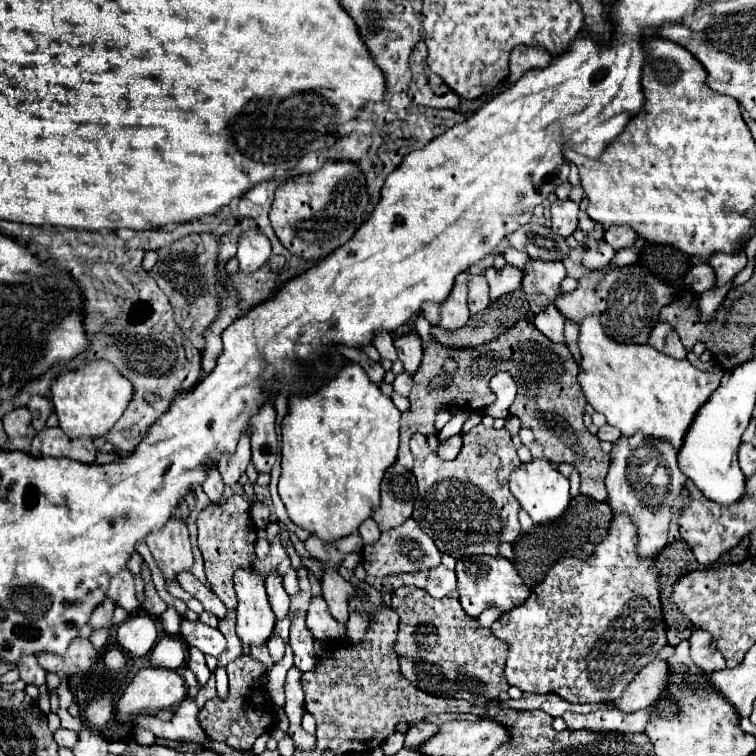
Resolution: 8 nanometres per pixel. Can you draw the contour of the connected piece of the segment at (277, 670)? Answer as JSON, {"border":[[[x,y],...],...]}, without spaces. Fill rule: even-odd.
{"border":[[[285,644],[285,656],[269,670],[267,674],[267,692],[271,696],[271,702],[275,706],[283,706],[285,704],[285,674],[287,670],[293,666],[293,650],[289,648],[289,644]]]}

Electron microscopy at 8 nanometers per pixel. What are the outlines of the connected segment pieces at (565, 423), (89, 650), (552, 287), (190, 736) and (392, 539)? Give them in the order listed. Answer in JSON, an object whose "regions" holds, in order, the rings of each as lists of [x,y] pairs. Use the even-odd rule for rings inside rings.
{"regions":[[[[519,320],[505,334],[495,340],[481,344],[483,350],[471,348],[445,348],[435,338],[425,344],[423,360],[413,376],[413,390],[409,394],[411,408],[401,416],[400,443],[396,462],[403,468],[409,462],[409,438],[417,432],[429,436],[435,434],[433,422],[439,408],[459,408],[459,410],[483,410],[495,402],[495,394],[489,388],[489,380],[495,372],[507,370],[517,384],[517,398],[511,406],[511,414],[521,420],[525,428],[535,432],[535,440],[543,446],[543,454],[551,462],[567,462],[581,470],[581,488],[583,496],[589,496],[597,502],[607,500],[605,476],[609,468],[609,454],[601,450],[599,438],[591,436],[583,424],[585,396],[579,388],[577,374],[579,366],[573,360],[565,344],[553,344],[543,336],[531,322]],[[453,358],[459,368],[449,376],[449,384],[443,390],[429,390],[429,384],[439,374],[443,374],[443,360]]],[[[75,638],[63,656],[41,652],[37,660],[47,672],[55,672],[59,678],[69,678],[77,672],[89,672],[97,660],[97,650],[87,638]]],[[[529,260],[525,264],[521,288],[527,296],[527,302],[533,314],[543,312],[543,308],[551,304],[557,294],[561,294],[559,284],[563,278],[565,278],[563,262]]],[[[183,698],[183,702],[177,706],[171,720],[159,720],[155,716],[139,714],[133,720],[135,728],[151,730],[157,738],[169,738],[169,740],[191,740],[191,742],[203,742],[205,732],[199,728],[197,722],[197,702],[195,698]]],[[[407,518],[401,526],[391,528],[389,532],[381,532],[381,538],[371,544],[363,546],[363,568],[367,570],[369,576],[385,578],[389,574],[401,574],[401,572],[421,572],[421,570],[431,570],[441,564],[441,552],[437,550],[435,542],[415,524],[413,518]]]]}

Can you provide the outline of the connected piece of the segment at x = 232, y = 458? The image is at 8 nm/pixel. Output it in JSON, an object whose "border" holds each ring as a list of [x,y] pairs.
{"border":[[[243,432],[237,444],[235,454],[223,454],[219,458],[219,472],[223,476],[223,482],[227,486],[233,486],[239,476],[245,472],[247,464],[251,462],[251,446],[249,446],[249,434]]]}

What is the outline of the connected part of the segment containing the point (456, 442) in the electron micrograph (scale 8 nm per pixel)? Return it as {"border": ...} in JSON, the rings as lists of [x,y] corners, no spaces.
{"border":[[[461,434],[451,436],[451,438],[443,440],[443,442],[439,442],[437,456],[439,456],[441,460],[455,460],[457,454],[459,454],[459,450],[461,450]]]}

